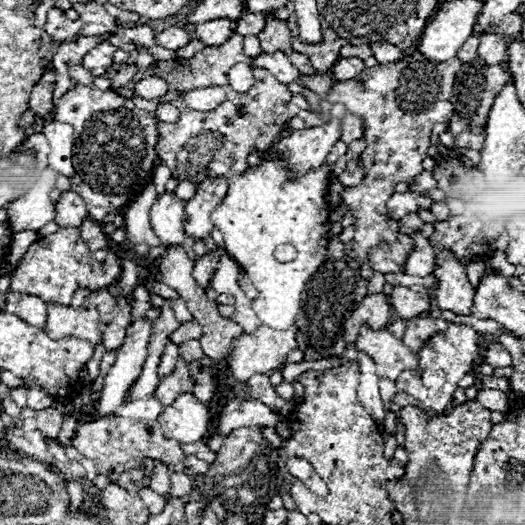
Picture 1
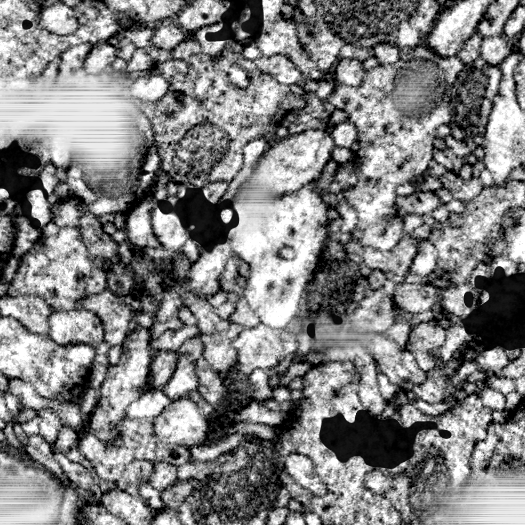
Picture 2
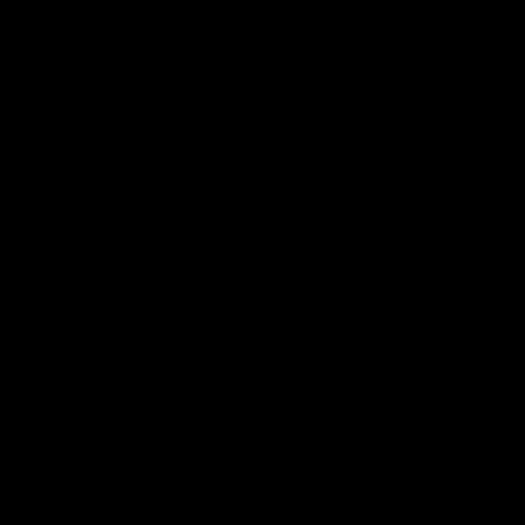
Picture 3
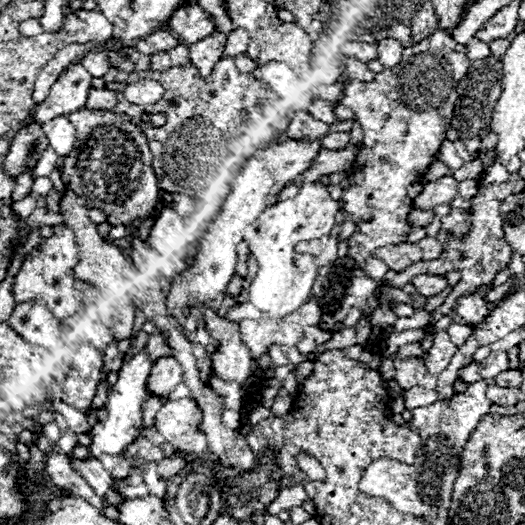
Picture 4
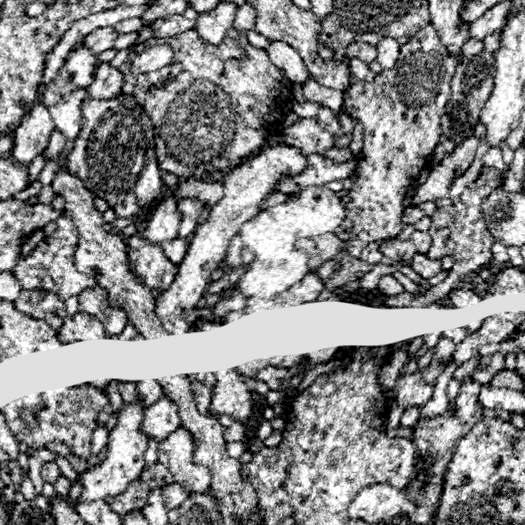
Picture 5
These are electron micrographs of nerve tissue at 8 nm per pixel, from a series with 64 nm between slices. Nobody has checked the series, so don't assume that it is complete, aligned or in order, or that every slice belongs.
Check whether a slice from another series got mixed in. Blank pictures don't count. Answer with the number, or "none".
none

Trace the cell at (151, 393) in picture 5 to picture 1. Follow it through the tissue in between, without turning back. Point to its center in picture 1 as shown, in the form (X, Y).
(191, 331)

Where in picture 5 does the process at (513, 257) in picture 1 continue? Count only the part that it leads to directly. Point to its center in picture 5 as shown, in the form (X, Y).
(512, 219)

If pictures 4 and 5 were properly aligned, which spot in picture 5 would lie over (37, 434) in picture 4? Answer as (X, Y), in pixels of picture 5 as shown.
(36, 473)

